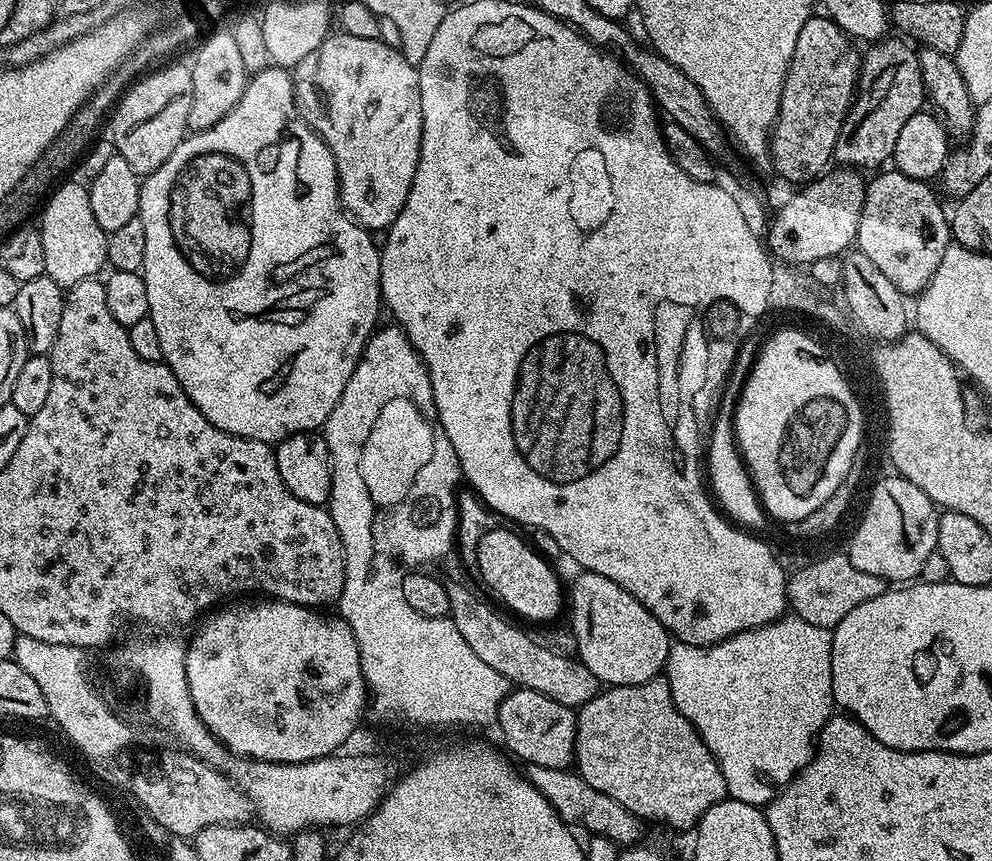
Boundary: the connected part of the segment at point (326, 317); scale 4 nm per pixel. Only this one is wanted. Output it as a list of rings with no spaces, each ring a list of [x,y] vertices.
[[[269,66],[255,73],[244,87],[242,98],[222,122],[204,132],[192,132],[154,170],[143,177],[140,186],[140,221],[146,226],[146,258],[142,275],[146,282],[148,317],[158,329],[162,342],[163,363],[178,378],[182,390],[202,410],[202,414],[218,430],[235,436],[245,436],[273,446],[299,432],[323,429],[330,418],[354,366],[378,327],[382,301],[380,299],[380,248],[372,241],[373,233],[356,223],[340,203],[340,180],[336,177],[336,160],[326,142],[305,122],[296,109],[292,76],[279,66]]]

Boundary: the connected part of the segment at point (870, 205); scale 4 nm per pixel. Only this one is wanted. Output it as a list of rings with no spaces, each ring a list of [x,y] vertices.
[[[884,170],[873,176],[876,177],[867,181],[864,190],[862,218],[858,222],[855,247],[866,254],[900,292],[919,294],[930,282],[930,278],[934,278],[934,270],[938,270],[946,246],[953,243],[949,217],[940,209],[940,200],[932,193],[931,183],[915,180],[895,170]]]

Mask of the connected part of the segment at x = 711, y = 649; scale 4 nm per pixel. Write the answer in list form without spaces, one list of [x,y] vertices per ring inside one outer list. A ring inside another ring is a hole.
[[[785,614],[772,624],[739,632],[730,638],[726,638],[721,644],[711,644],[708,648],[699,648],[693,644],[673,643],[668,649],[668,660],[664,664],[663,675],[670,686],[674,706],[678,706],[680,713],[694,725],[696,733],[702,738],[702,742],[712,751],[712,755],[715,756],[718,766],[722,770],[727,795],[738,802],[750,802],[757,806],[767,806],[775,798],[776,793],[787,784],[791,784],[792,777],[812,761],[818,747],[820,732],[827,720],[831,720],[834,715],[832,633],[822,626],[810,626],[810,622],[798,618],[795,614]]]

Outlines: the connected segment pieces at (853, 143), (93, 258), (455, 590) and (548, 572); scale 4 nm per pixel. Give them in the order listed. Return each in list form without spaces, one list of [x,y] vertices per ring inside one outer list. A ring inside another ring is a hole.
[[[892,39],[877,40],[869,47],[872,49],[868,53],[863,53],[856,96],[848,107],[836,148],[832,151],[832,160],[837,165],[853,170],[883,169],[891,161],[902,126],[906,126],[906,122],[915,112],[925,107],[924,75],[920,69],[917,49],[912,49],[913,45],[903,39]]]
[[[61,183],[43,201],[38,221],[42,251],[46,258],[44,275],[58,282],[58,286],[65,290],[73,288],[83,280],[93,279],[99,273],[96,271],[102,266],[105,267],[108,258],[109,233],[104,232],[102,226],[98,226],[98,221],[94,219],[87,187],[83,183],[75,183]]]
[[[449,583],[448,593],[452,607],[450,619],[455,632],[462,634],[462,638],[466,638],[466,646],[470,646],[470,650],[474,650],[474,654],[478,654],[482,662],[488,663],[493,670],[498,670],[498,674],[505,676],[513,685],[529,688],[538,694],[546,694],[546,698],[554,698],[554,702],[562,702],[562,706],[573,710],[581,708],[601,691],[600,680],[594,678],[594,674],[590,674],[590,670],[586,670],[586,666],[580,663],[579,659],[563,656],[554,650],[546,650],[546,646],[538,646],[538,642],[534,642],[527,631],[523,632],[518,625],[511,624],[507,620],[509,619],[507,615],[499,616],[486,601],[479,600],[466,585]]]
[[[493,526],[478,542],[478,576],[484,579],[484,584],[509,608],[509,613],[517,612],[532,622],[552,622],[556,615],[562,612],[562,592],[560,596],[560,580],[552,573],[553,565],[545,557],[541,556],[527,539],[515,536],[508,528]]]

